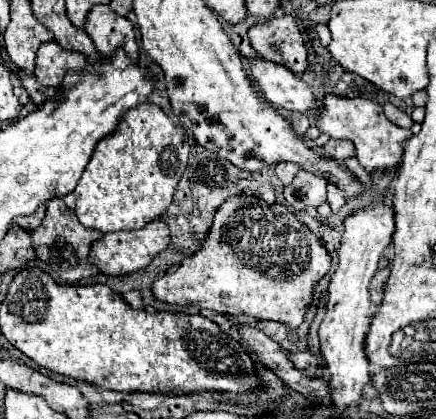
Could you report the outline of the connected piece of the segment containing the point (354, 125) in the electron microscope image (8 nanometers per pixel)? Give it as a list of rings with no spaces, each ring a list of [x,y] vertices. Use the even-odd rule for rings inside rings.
[[[324,97],[324,109],[318,119],[318,127],[330,135],[332,139],[346,139],[352,141],[356,147],[356,155],[360,165],[372,171],[396,171],[401,162],[402,146],[413,134],[410,130],[392,125],[382,111],[382,105],[364,99],[364,97]]]

